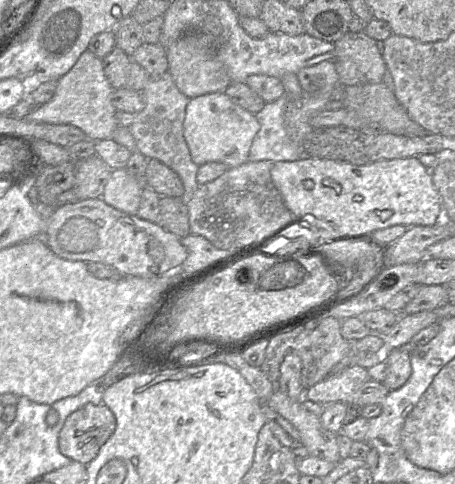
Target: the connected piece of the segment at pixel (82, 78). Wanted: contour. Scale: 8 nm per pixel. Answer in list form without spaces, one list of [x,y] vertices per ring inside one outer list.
[[[86,49],[74,66],[57,81],[57,87],[51,100],[34,108],[23,120],[72,125],[81,129],[88,140],[94,142],[112,139],[112,135],[118,127],[115,118],[116,109],[112,105],[112,92],[113,88],[104,75],[102,60]]]

